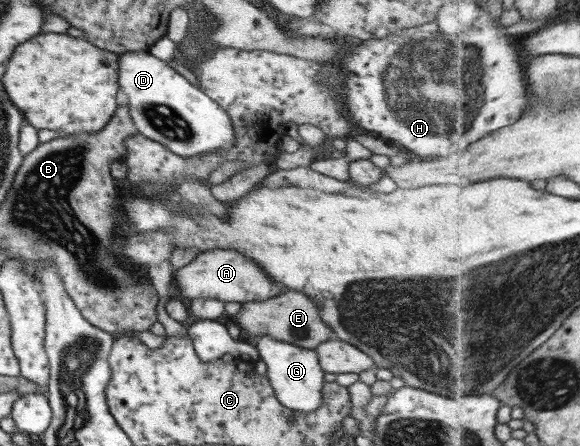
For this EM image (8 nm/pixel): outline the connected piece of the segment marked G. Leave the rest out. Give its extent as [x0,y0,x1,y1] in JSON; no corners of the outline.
[254,335,326,413]

